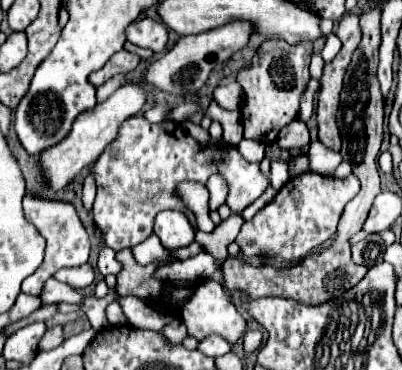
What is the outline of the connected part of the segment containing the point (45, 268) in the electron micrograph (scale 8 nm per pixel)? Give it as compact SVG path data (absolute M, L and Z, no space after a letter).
M26 193L24 195L24 213L26 213L26 219L46 239L46 253L44 253L42 265L30 277L24 279L22 291L28 293L28 295L40 295L44 283L58 269L62 269L62 267L78 267L78 265L84 265L88 261L88 255L90 255L90 239L88 239L88 233L86 233L84 225L78 219L78 213L76 213L74 205L68 203L68 201L44 199L44 197L36 197L36 195Z

